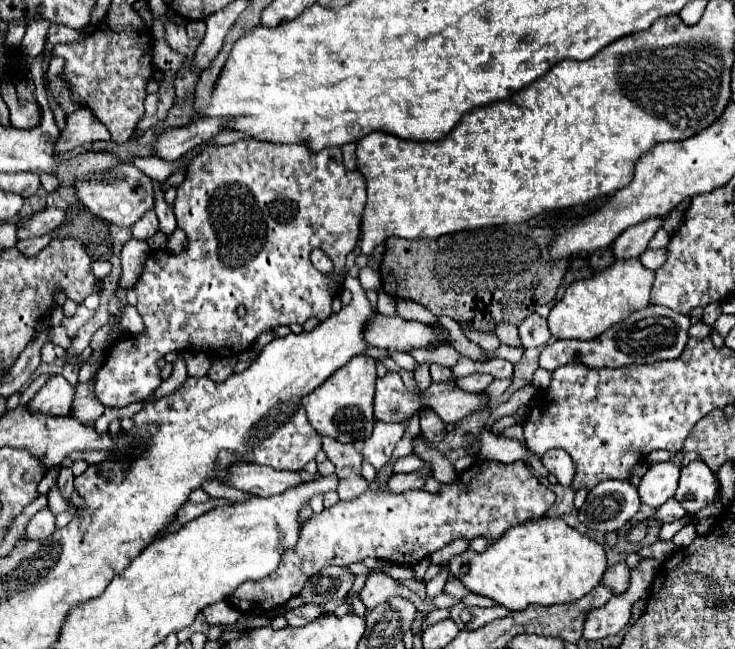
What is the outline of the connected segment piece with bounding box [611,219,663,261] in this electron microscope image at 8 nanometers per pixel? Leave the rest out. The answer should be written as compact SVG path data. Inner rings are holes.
M643 221L643 225L635 225L635 229L627 229L627 233L619 235L617 241L611 245L613 257L617 261L625 261L631 257L639 257L647 249L649 239L655 235L655 231L661 227L661 221Z

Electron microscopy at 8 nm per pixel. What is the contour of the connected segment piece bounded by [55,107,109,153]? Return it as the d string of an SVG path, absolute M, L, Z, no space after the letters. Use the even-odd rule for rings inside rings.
M81 107L79 111L75 111L73 115L67 117L67 125L59 135L55 149L57 149L57 153L61 153L61 151L75 149L89 141L99 141L99 139L109 141L107 127L95 117L95 113L91 113L91 109Z

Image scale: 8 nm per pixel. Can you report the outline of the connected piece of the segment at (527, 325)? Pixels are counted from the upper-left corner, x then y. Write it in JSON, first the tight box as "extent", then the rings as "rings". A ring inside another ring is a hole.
{"extent":[518,312,551,348],"rings":[[[534,312],[518,327],[519,337],[524,348],[534,348],[545,345],[551,337],[547,329],[547,320]]]}

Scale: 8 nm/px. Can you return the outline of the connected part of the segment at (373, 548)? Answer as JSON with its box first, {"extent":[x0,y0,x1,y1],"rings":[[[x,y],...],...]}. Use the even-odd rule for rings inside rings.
{"extent":[229,459,555,615],"rings":[[[487,459],[475,461],[465,473],[457,475],[453,483],[441,483],[441,489],[437,493],[415,489],[415,491],[395,495],[389,491],[369,489],[369,493],[363,493],[363,497],[359,499],[355,497],[355,501],[339,501],[331,509],[325,509],[323,513],[313,515],[309,521],[305,521],[299,535],[299,543],[295,545],[295,549],[289,549],[283,555],[279,569],[275,569],[275,573],[267,575],[263,581],[247,581],[247,585],[241,585],[239,589],[235,589],[229,601],[241,613],[263,615],[263,613],[269,613],[273,607],[287,603],[291,597],[295,597],[299,589],[303,589],[307,579],[319,573],[323,567],[349,565],[365,557],[375,557],[375,559],[383,559],[397,565],[415,565],[421,559],[435,553],[437,549],[443,549],[445,545],[461,537],[467,541],[485,537],[489,543],[493,543],[499,537],[503,537],[507,529],[545,517],[547,509],[553,503],[555,503],[555,493],[547,485],[543,485],[527,469],[523,461],[513,461],[513,463],[499,463],[499,461],[487,461]]]}

